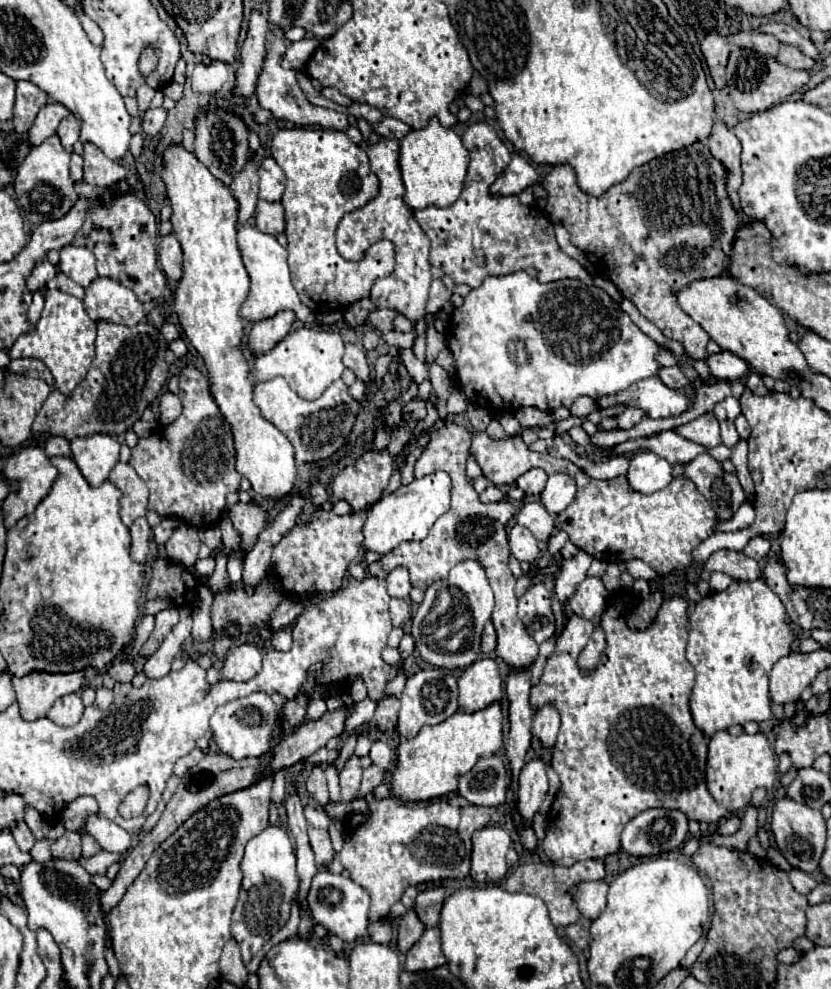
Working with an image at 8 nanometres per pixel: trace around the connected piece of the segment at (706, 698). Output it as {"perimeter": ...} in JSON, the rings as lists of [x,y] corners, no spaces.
{"perimeter":[[[733,581],[725,591],[703,597],[689,617],[687,659],[695,667],[697,679],[689,697],[689,707],[695,725],[707,735],[715,735],[731,725],[745,725],[749,721],[767,721],[771,717],[771,697],[767,695],[767,675],[783,655],[791,653],[793,631],[785,621],[785,607],[779,597],[765,585],[765,581]]]}

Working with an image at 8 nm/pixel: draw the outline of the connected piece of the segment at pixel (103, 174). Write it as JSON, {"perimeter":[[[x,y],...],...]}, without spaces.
{"perimeter":[[[85,143],[83,159],[85,159],[83,181],[89,183],[89,185],[111,187],[113,183],[117,183],[117,181],[127,177],[125,167],[119,165],[117,161],[109,159],[109,157],[105,157],[103,151],[93,143]]]}

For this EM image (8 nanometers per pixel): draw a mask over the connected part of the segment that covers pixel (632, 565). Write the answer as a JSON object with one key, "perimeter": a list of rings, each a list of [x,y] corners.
{"perimeter":[[[631,559],[627,565],[627,571],[631,571],[631,577],[633,579],[645,579],[645,581],[651,581],[653,577],[657,577],[657,573],[653,571],[651,565],[647,565],[645,561],[639,561],[639,559]]]}

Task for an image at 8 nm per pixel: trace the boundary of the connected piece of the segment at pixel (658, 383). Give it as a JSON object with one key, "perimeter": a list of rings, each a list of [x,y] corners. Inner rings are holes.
{"perimeter":[[[653,375],[635,381],[625,391],[619,391],[615,395],[605,395],[599,399],[599,407],[609,407],[615,403],[627,403],[639,407],[647,411],[651,419],[659,419],[659,417],[673,417],[685,413],[691,407],[691,397],[675,389],[669,389],[667,385],[663,385],[663,381],[657,375]]]}

